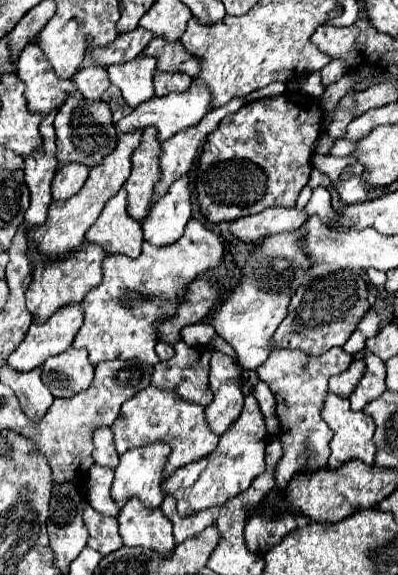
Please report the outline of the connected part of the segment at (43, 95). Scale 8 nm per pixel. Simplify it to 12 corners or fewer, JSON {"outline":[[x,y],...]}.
{"outline":[[35,43],[23,49],[17,75],[29,109],[49,115],[77,91],[57,77]]}

